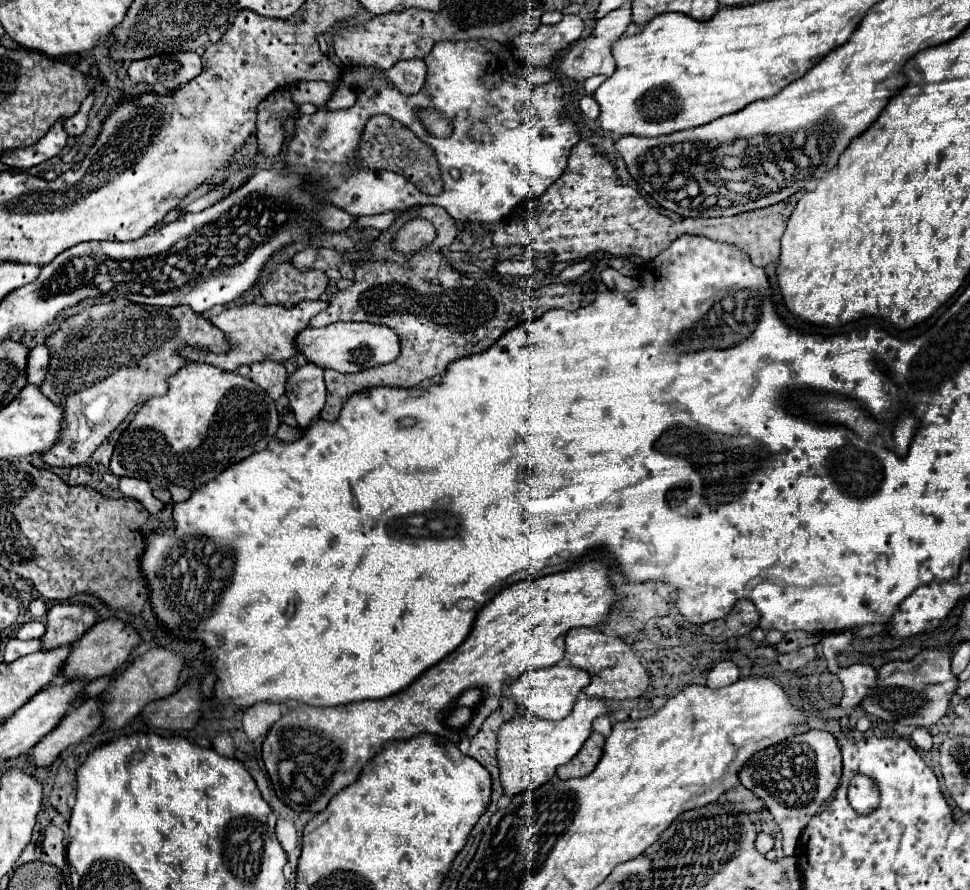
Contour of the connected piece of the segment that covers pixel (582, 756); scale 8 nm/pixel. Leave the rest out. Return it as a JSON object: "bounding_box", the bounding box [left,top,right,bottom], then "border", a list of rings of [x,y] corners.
{"bounding_box":[556,733,604,779],"border":[[[592,733],[588,741],[582,745],[582,749],[578,751],[578,755],[570,763],[560,765],[556,769],[556,775],[560,779],[572,779],[572,777],[584,777],[592,773],[592,769],[602,757],[602,747],[604,747],[604,737],[600,733]]]}

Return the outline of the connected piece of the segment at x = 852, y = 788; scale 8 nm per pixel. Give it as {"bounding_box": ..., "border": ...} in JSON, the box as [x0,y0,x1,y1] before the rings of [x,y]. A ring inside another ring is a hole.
{"bounding_box":[848,775,878,813],"border":[[[856,775],[850,781],[848,800],[858,813],[870,813],[878,807],[878,789],[867,776]]]}

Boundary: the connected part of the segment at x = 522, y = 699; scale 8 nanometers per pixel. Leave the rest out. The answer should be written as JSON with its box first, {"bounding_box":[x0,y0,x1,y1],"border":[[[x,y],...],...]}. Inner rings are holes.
{"bounding_box":[508,665,590,719],"border":[[[554,665],[554,667],[546,667],[546,669],[536,669],[536,671],[528,671],[518,679],[510,679],[508,681],[508,691],[512,695],[512,699],[524,707],[530,715],[538,715],[542,719],[564,719],[574,703],[578,693],[590,683],[590,675],[584,669],[572,667],[572,665]]]}

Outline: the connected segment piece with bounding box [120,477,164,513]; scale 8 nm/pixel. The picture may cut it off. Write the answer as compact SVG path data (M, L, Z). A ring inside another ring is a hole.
M122 477L120 479L120 491L124 497L132 497L136 501L140 501L150 513L158 513L164 505L152 495L152 489L146 481L140 479L130 479L130 477Z

